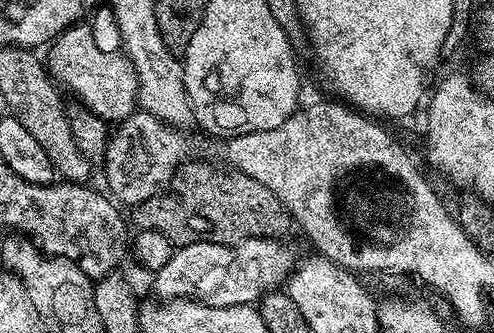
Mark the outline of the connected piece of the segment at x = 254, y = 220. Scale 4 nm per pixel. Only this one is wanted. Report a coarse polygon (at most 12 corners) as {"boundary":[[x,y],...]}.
{"boundary":[[182,162],[134,206],[134,228],[175,247],[286,238],[265,183]]}

